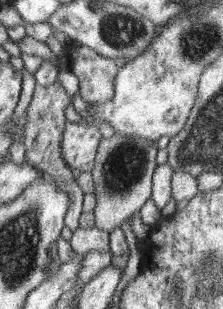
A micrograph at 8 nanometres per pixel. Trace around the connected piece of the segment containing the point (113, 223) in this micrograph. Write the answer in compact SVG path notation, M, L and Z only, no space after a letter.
M116 134L102 139L91 174L94 180L94 192L97 198L95 207L95 227L107 234L121 227L133 218L152 196L152 176L157 168L155 141L140 136L128 137Z

